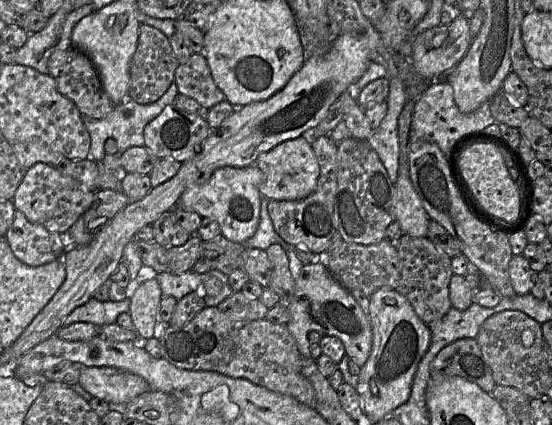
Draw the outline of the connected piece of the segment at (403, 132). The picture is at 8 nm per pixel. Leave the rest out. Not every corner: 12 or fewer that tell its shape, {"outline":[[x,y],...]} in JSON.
{"outline":[[414,102],[398,118],[399,173],[395,221],[405,235],[425,238],[430,217],[410,178],[409,132]]}

